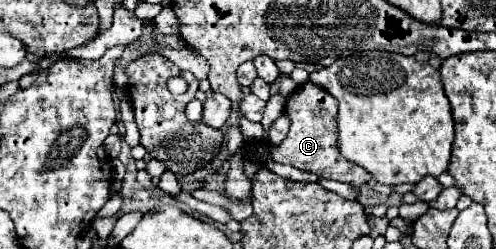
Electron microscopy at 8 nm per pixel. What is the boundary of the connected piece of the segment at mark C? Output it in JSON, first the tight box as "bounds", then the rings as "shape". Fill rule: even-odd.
{"bounds":[243,84,371,186],"shape":[[[305,84],[303,88],[297,88],[297,92],[293,92],[289,96],[287,106],[285,106],[285,114],[291,120],[291,128],[289,128],[287,138],[279,146],[271,146],[267,142],[247,142],[243,146],[245,160],[251,160],[251,162],[257,162],[263,166],[265,160],[269,156],[273,156],[275,162],[289,164],[299,170],[309,170],[317,176],[345,182],[351,186],[361,186],[371,180],[371,176],[363,168],[345,160],[337,148],[337,124],[335,124],[337,100],[331,94],[327,94],[325,90],[321,90],[313,84]]]}

